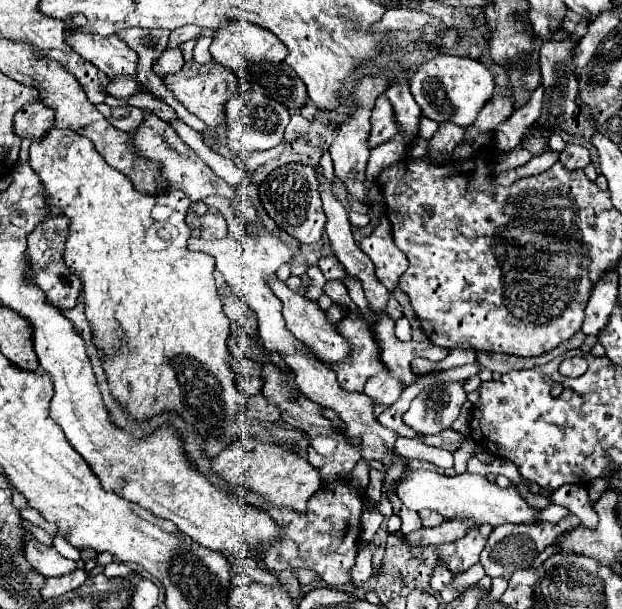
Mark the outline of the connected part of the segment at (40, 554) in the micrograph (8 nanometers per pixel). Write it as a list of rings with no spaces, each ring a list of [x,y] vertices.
[[[33,538],[25,542],[25,554],[27,554],[27,560],[31,562],[31,566],[47,578],[69,574],[71,570],[77,568],[77,564],[73,560],[63,558],[53,546],[51,548],[43,546]]]

